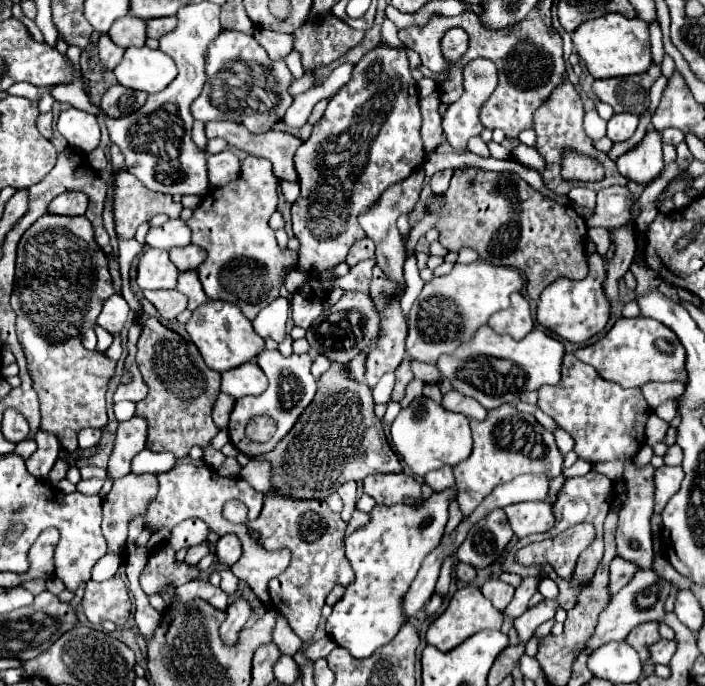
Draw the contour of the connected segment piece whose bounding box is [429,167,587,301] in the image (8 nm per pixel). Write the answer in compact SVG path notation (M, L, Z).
M457 169L445 201L433 205L429 213L441 215L435 225L441 233L439 243L449 251L471 247L493 265L515 267L525 273L527 293L539 299L541 291L559 277L583 279L587 275L585 239L587 223L573 207L547 199L529 187L517 173L511 171L483 171L483 169Z

